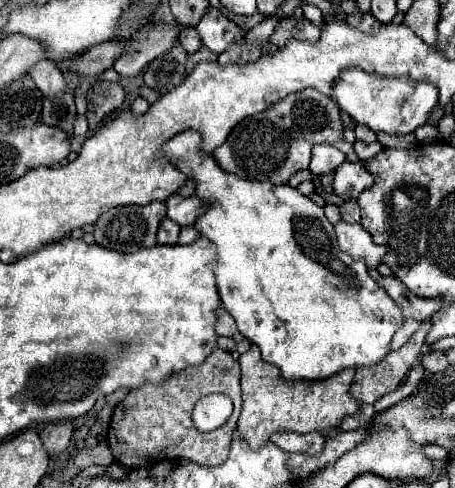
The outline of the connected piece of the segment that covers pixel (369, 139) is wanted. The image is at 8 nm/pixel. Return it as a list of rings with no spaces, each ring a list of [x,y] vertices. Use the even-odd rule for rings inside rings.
[[[361,124],[355,126],[355,135],[357,140],[363,141],[367,144],[377,141],[376,133],[371,132],[371,128],[361,126]]]

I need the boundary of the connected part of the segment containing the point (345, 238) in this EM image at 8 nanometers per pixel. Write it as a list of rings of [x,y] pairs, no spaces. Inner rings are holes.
[[[339,222],[335,226],[339,248],[353,258],[363,258],[369,268],[377,268],[381,264],[381,258],[385,256],[385,248],[381,244],[375,244],[369,232],[361,224],[347,224]]]

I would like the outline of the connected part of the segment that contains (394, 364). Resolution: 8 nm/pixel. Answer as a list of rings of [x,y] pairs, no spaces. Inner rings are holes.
[[[425,322],[399,350],[391,350],[379,364],[357,368],[349,394],[359,404],[373,404],[381,396],[393,392],[421,354],[421,344],[429,328],[431,324]]]

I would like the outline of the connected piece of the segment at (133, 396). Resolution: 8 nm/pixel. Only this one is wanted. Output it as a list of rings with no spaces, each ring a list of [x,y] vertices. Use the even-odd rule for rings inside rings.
[[[215,348],[211,356],[199,364],[181,370],[161,384],[145,384],[131,390],[117,406],[111,418],[107,444],[113,458],[127,468],[149,468],[161,460],[187,458],[201,466],[219,466],[229,456],[231,434],[241,414],[241,388],[239,388],[239,362],[225,350]],[[221,392],[231,396],[233,414],[229,420],[213,430],[199,432],[191,422],[191,410],[195,402],[207,394]]]

